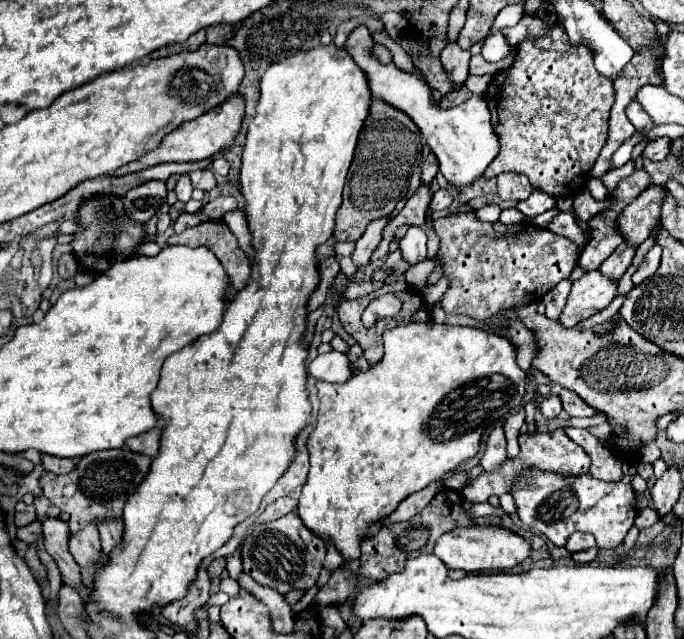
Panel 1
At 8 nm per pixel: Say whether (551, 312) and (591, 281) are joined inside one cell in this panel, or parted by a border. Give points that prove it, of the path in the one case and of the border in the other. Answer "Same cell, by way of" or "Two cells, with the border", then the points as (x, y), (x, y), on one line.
Two cells, with the border (558, 321), (566, 305), (573, 282)

